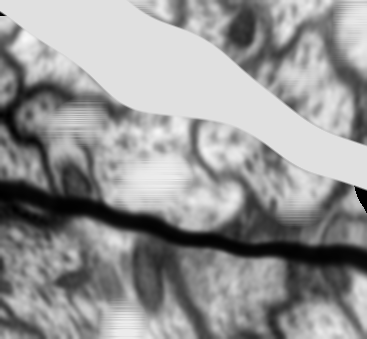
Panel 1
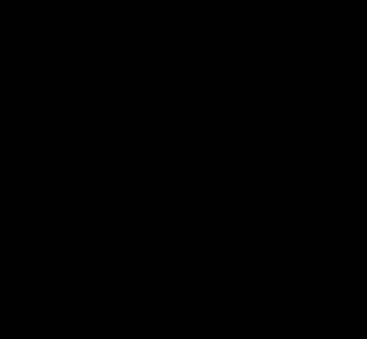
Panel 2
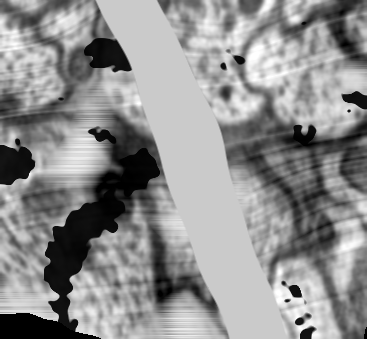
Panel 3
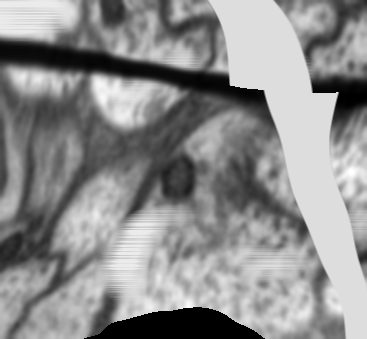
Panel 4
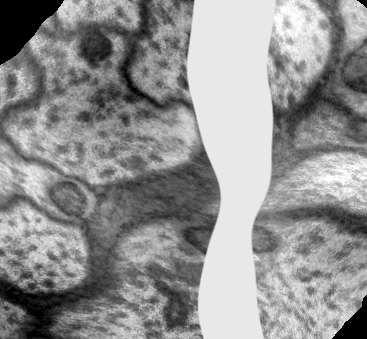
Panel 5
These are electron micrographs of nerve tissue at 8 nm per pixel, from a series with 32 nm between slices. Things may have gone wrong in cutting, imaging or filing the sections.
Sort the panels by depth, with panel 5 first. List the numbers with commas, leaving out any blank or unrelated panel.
5, 1, 4, 3

